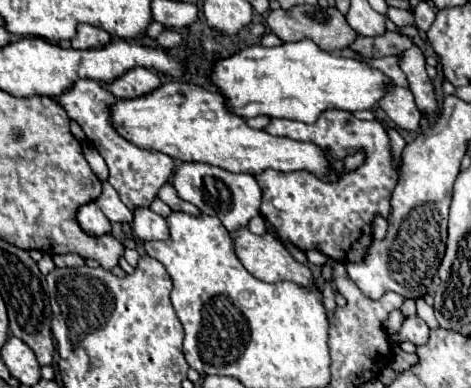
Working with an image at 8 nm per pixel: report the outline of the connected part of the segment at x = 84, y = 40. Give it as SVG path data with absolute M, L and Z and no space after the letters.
M79 24L77 36L71 40L71 48L87 50L87 48L105 46L107 42L111 42L111 36L105 30L97 28L97 26L89 26L89 24Z

